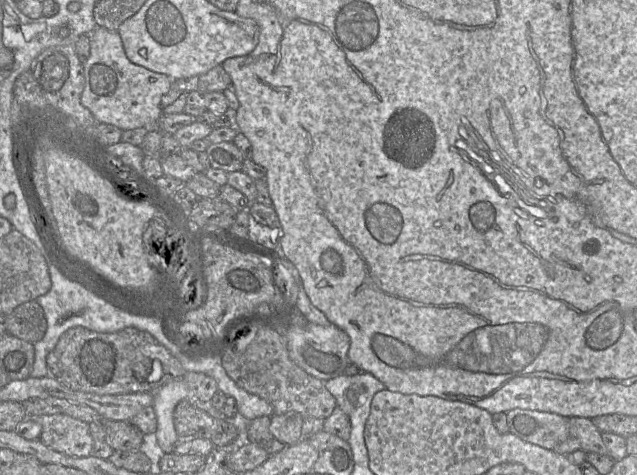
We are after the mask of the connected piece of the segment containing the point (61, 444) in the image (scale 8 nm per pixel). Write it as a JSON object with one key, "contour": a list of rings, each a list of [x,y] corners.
{"contour":[[[52,414],[52,415],[42,415],[39,417],[27,417],[34,418],[37,422],[39,422],[42,426],[41,435],[39,440],[47,447],[58,451],[60,453],[64,453],[68,456],[75,457],[86,457],[92,455],[94,442],[93,438],[90,434],[89,423],[81,421],[79,419],[73,418],[66,414]]]}

